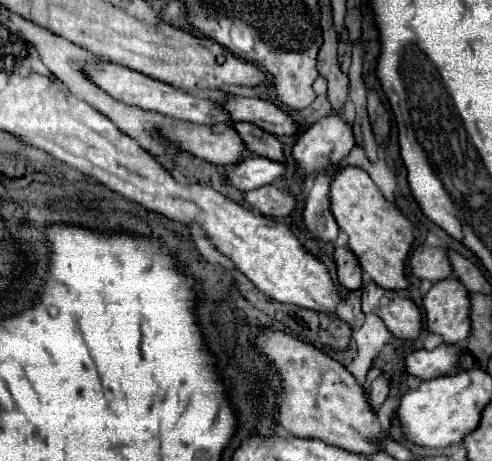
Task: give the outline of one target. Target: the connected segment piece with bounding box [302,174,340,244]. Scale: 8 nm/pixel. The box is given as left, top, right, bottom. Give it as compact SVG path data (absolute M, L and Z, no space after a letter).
M330 174L318 176L302 210L302 222L308 234L316 240L322 240L324 244L334 242L340 232L328 206L328 184L330 184Z

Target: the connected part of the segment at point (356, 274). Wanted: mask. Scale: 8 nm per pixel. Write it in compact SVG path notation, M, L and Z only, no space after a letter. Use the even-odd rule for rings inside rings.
M346 246L344 248L336 248L334 260L336 260L336 266L338 266L338 282L344 288L348 288L348 290L362 288L360 264L358 264L356 256Z

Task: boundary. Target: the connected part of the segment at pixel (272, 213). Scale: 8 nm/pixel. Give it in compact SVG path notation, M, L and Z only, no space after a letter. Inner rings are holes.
M266 184L254 190L248 190L244 194L244 200L262 216L270 216L270 218L282 218L288 216L294 206L296 206L296 198L284 190L278 188L276 184Z

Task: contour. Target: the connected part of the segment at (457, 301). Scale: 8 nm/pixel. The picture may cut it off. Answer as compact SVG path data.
M456 280L436 282L422 298L426 328L442 336L444 344L460 344L468 338L468 290Z

